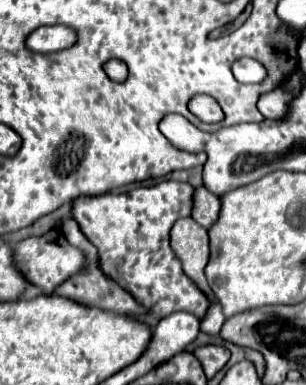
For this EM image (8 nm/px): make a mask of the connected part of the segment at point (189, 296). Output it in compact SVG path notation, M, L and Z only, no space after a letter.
M166 180L152 188L136 188L126 194L80 196L72 202L70 216L98 248L100 268L142 302L142 306L162 316L184 310L202 318L208 298L184 274L180 260L170 248L170 228L178 218L190 216L192 208L194 188L186 182Z

